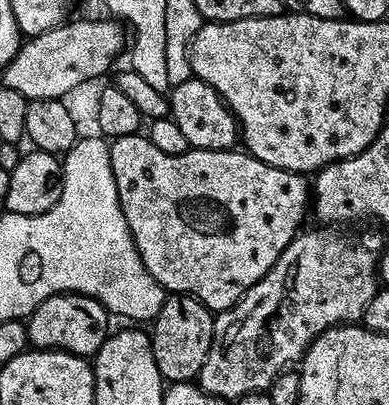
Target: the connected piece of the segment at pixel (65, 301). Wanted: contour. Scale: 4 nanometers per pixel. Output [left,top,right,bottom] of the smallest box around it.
[27,293,110,358]

